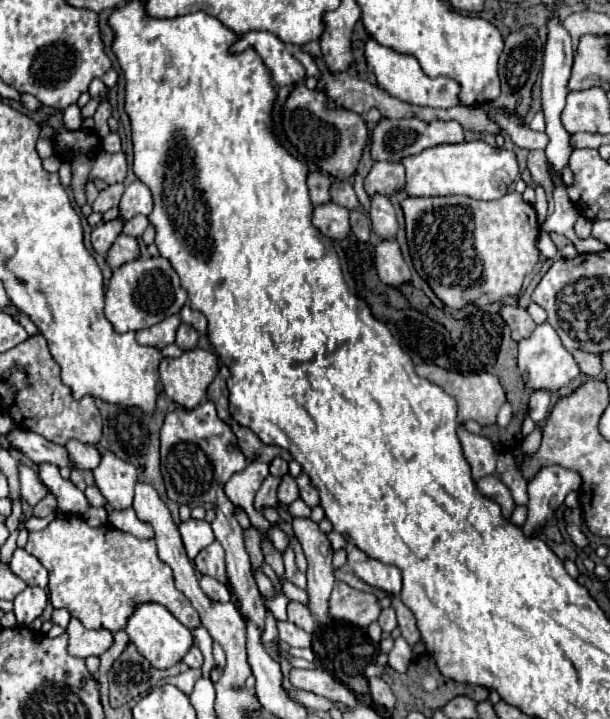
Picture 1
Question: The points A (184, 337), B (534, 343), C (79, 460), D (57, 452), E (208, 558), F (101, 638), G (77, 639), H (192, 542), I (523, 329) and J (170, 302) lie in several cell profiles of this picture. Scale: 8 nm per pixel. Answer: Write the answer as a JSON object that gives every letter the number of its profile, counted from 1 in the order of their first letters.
{"A":1,"B":2,"C":3,"D":4,"E":5,"F":6,"G":6,"H":7,"I":8,"J":9}

